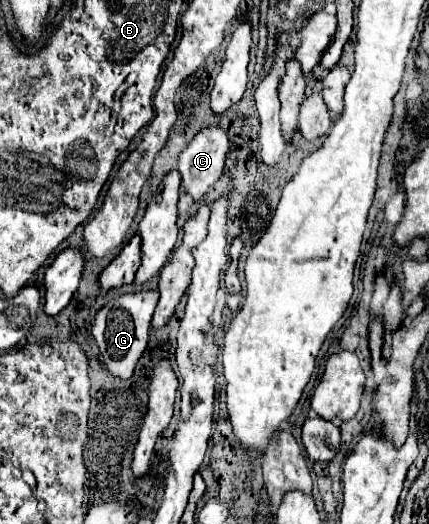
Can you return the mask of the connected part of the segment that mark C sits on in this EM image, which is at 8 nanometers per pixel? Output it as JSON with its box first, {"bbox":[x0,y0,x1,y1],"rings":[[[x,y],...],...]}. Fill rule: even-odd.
{"bbox":[179,125,229,201],"rings":[[[221,125],[203,127],[179,155],[179,173],[187,193],[199,201],[221,177],[229,151],[227,131]]]}

